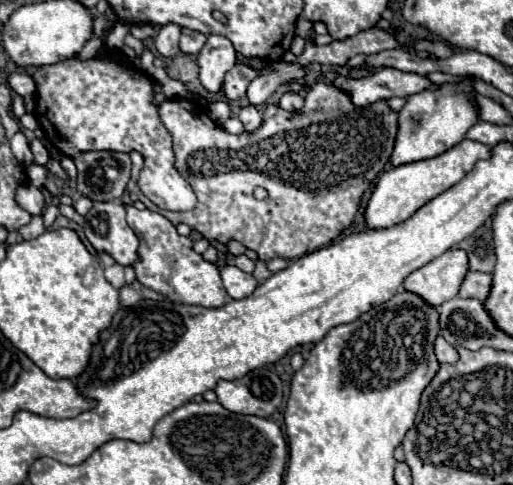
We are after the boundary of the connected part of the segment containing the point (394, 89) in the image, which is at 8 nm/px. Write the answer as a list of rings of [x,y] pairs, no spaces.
[[[377,69],[367,79],[345,79],[337,77],[333,81],[337,87],[343,87],[351,95],[351,101],[359,107],[375,103],[379,99],[391,97],[409,97],[425,89],[439,89],[427,77],[417,73],[403,73],[397,69]]]

